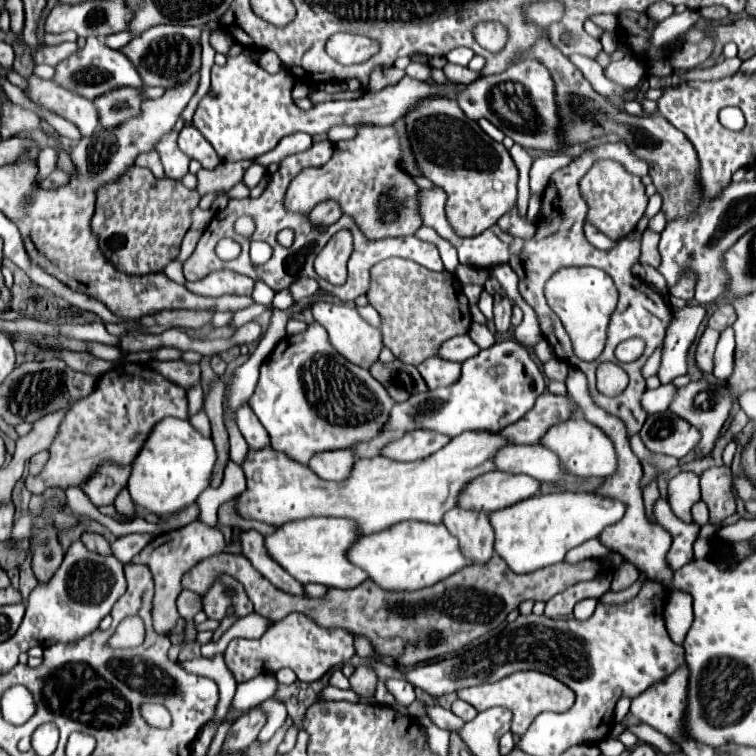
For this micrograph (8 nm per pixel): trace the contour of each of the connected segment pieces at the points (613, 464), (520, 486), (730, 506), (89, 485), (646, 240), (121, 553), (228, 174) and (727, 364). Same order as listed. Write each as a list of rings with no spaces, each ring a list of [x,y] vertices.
[[[574,418],[568,422],[562,422],[546,432],[542,438],[542,444],[556,452],[562,460],[562,464],[568,468],[570,474],[574,476],[612,476],[618,470],[618,456],[614,450],[612,440],[594,424],[590,424],[584,418]]]
[[[496,470],[472,480],[472,484],[468,484],[468,488],[458,498],[458,506],[464,510],[492,514],[536,494],[540,494],[538,480],[526,474],[508,474]]]
[[[728,466],[710,468],[700,476],[702,502],[706,502],[710,510],[712,524],[722,522],[726,516],[734,514],[736,510],[734,496],[730,494],[730,482],[732,482],[732,472]]]
[[[104,462],[96,472],[92,472],[80,488],[92,500],[94,506],[112,504],[116,494],[126,486],[132,466],[118,466],[114,462]]]
[[[644,230],[644,234],[642,234],[642,254],[640,254],[642,264],[650,264],[650,266],[658,268],[658,264],[662,262],[660,254],[658,254],[658,242],[660,242],[658,232]]]
[[[130,534],[130,536],[122,536],[113,542],[111,550],[113,555],[120,562],[130,562],[140,550],[144,550],[144,546],[152,540],[152,534]]]
[[[242,160],[242,162],[222,162],[218,168],[214,170],[200,170],[198,172],[198,186],[196,190],[204,196],[210,192],[218,192],[218,190],[230,190],[232,186],[236,186],[244,172],[252,166],[252,160]]]
[[[726,328],[720,334],[714,352],[714,376],[718,380],[726,380],[732,374],[732,366],[734,366],[734,332],[732,328]]]

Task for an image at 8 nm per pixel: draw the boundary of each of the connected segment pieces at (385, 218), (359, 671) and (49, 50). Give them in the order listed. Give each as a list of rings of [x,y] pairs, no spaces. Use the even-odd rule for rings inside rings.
[[[362,124],[356,126],[358,134],[348,142],[334,144],[334,154],[326,166],[320,168],[304,168],[288,186],[284,196],[284,208],[288,212],[296,212],[308,216],[312,208],[320,202],[334,200],[342,208],[342,214],[354,218],[358,228],[368,240],[382,240],[382,238],[400,238],[400,236],[414,236],[416,230],[422,228],[422,216],[418,212],[418,184],[412,180],[408,172],[402,170],[402,146],[398,140],[398,132],[394,126],[370,126]]]
[[[356,666],[354,674],[350,676],[350,684],[352,684],[352,690],[358,692],[360,696],[372,696],[374,688],[376,688],[376,672],[372,666]]]
[[[64,42],[64,44],[58,44],[58,46],[46,46],[46,48],[42,48],[42,50],[38,50],[34,54],[34,62],[36,64],[58,66],[62,60],[66,60],[74,52],[78,52],[78,44],[76,42]]]

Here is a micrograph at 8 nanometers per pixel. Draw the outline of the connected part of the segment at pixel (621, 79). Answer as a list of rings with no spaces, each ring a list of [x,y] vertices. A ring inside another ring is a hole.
[[[624,56],[618,62],[612,62],[606,70],[606,76],[622,86],[634,88],[644,76],[646,76],[646,66],[636,58],[636,56]]]

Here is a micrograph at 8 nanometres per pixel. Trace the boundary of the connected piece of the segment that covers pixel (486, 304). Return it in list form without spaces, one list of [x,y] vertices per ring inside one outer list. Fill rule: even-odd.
[[[482,292],[480,302],[478,302],[478,308],[480,308],[480,312],[482,312],[482,314],[484,314],[488,320],[492,320],[492,318],[494,318],[493,303],[493,296],[490,296],[488,292]]]

